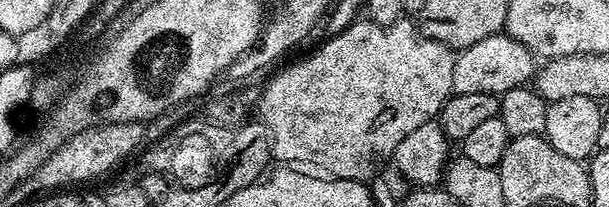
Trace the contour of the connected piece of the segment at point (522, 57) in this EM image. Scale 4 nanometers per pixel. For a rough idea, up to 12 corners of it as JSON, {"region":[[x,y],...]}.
{"region":[[506,32],[458,51],[453,92],[526,86],[537,56]]}

